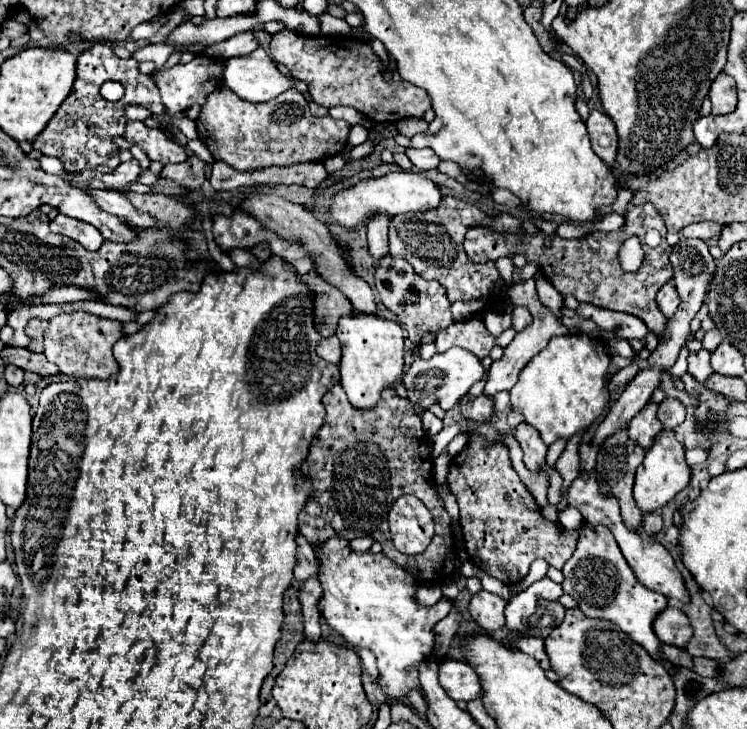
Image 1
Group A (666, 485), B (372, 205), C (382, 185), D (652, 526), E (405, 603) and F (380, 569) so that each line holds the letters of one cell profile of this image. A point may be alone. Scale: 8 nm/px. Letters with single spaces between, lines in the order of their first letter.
A
B C
D
E F

